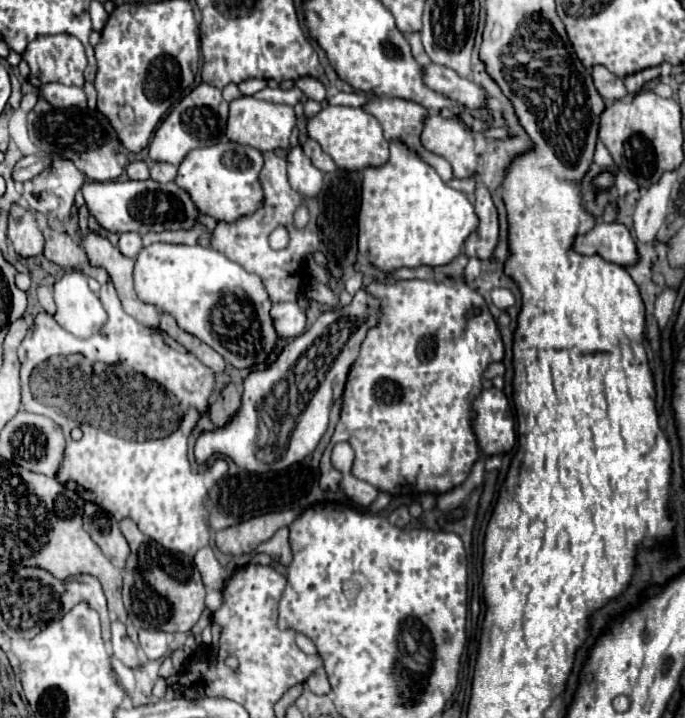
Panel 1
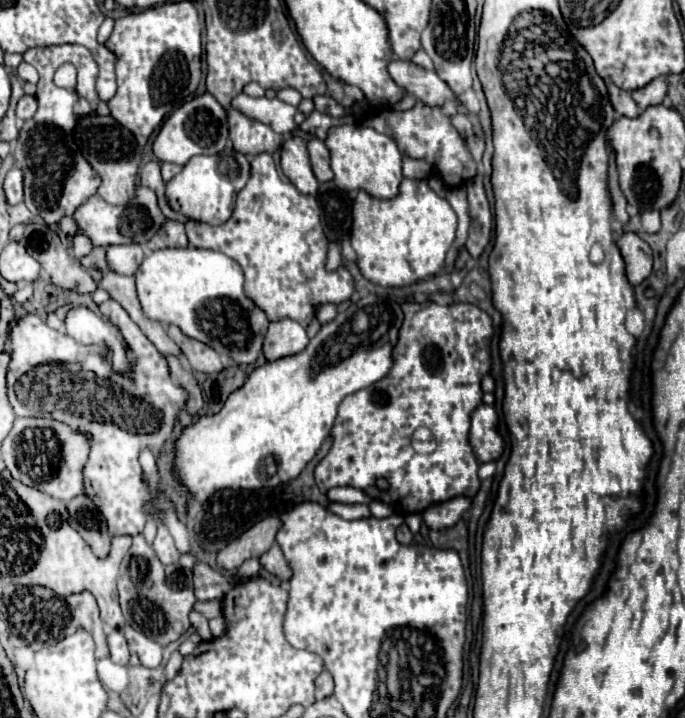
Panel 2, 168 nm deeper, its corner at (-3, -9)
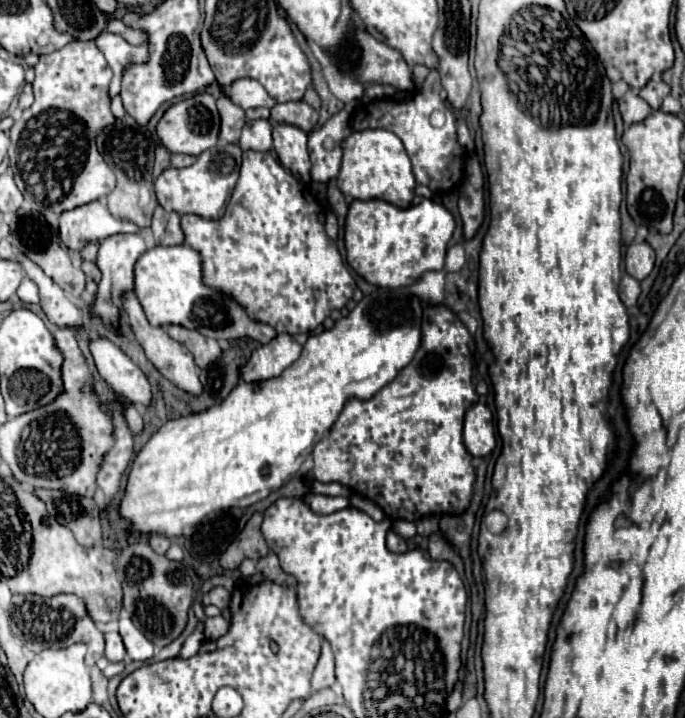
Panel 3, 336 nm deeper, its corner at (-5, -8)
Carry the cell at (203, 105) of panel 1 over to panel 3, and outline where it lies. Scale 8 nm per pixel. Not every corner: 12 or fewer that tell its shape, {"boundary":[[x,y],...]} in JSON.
{"boundary":[[216,99],[174,103],[156,133],[170,153],[200,155],[218,141]]}

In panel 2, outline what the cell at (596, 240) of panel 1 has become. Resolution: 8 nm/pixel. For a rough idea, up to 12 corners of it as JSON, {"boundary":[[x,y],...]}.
{"boundary":[[634,232],[616,238],[626,278],[638,286],[652,272],[652,250]]}

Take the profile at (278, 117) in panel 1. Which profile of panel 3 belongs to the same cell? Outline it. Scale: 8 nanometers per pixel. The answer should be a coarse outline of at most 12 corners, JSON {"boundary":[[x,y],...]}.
{"boundary":[[266,119],[246,121],[242,151],[270,151],[272,125]]}

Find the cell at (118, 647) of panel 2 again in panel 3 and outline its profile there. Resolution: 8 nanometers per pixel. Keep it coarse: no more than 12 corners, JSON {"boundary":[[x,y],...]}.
{"boundary":[[106,633],[106,653],[108,661],[122,661],[126,649],[122,637]]}

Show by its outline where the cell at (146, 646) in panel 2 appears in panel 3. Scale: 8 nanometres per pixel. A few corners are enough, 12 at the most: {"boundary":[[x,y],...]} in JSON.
{"boundary":[[120,619],[120,637],[130,659],[148,661],[154,645]]}

